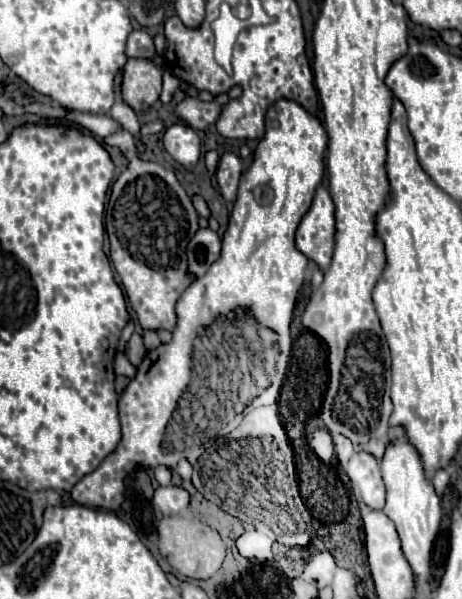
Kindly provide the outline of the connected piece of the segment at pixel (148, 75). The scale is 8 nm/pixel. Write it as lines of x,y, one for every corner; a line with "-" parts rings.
129,58
125,64
123,76
123,100
133,110
145,110
153,102
157,102
163,86
165,66
157,66
151,60

